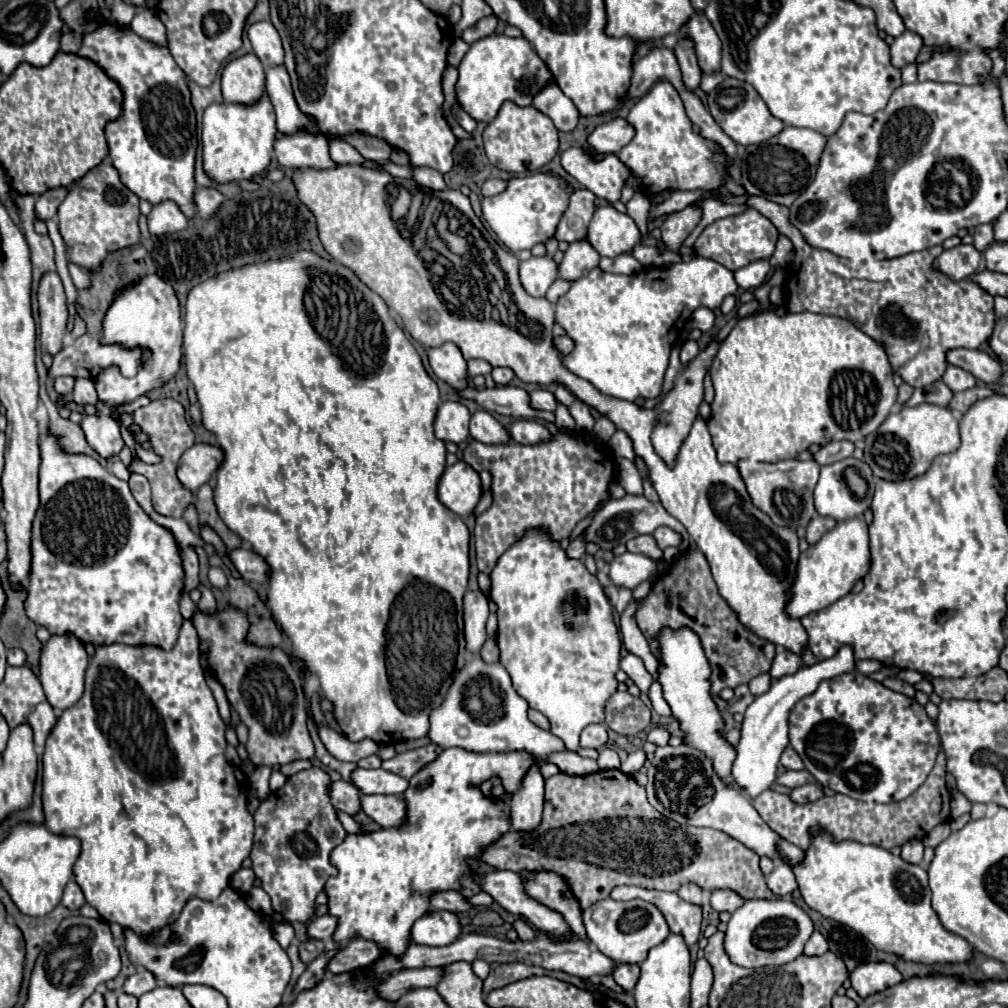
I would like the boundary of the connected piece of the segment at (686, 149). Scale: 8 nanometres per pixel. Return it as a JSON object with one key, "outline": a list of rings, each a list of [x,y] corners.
{"outline":[[[656,82],[650,92],[630,108],[628,122],[636,128],[636,136],[618,156],[644,180],[646,196],[662,190],[714,190],[724,184],[724,168],[720,168],[720,160],[716,160],[716,152],[720,150],[716,144],[708,144],[708,140],[700,140],[700,134],[692,132],[692,122],[684,112],[680,94],[670,82]]]}

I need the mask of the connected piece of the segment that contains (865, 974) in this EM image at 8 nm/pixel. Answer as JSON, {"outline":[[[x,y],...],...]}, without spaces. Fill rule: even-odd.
{"outline":[[[868,962],[862,964],[860,968],[856,968],[850,974],[852,980],[852,988],[858,992],[858,996],[864,1000],[870,994],[882,992],[890,986],[896,986],[902,982],[902,974],[886,962]]]}

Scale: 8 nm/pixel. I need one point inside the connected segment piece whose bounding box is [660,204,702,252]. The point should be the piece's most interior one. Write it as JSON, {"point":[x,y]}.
{"point":[678,225]}

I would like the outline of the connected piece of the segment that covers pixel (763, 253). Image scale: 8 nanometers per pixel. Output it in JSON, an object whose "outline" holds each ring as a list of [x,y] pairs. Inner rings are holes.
{"outline":[[[746,208],[742,214],[720,218],[716,222],[712,222],[710,226],[706,226],[702,230],[702,234],[696,238],[692,248],[694,248],[696,256],[716,260],[718,264],[726,266],[728,270],[740,270],[742,266],[746,266],[754,260],[770,258],[774,252],[776,240],[778,240],[776,226],[766,216],[756,212],[754,208]]]}

